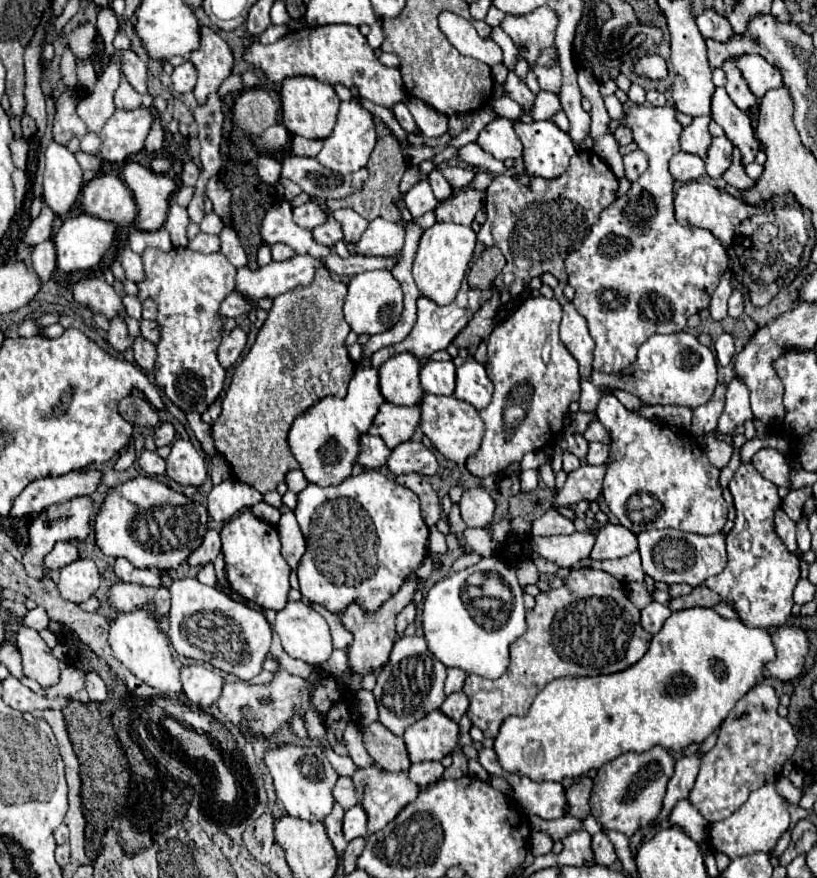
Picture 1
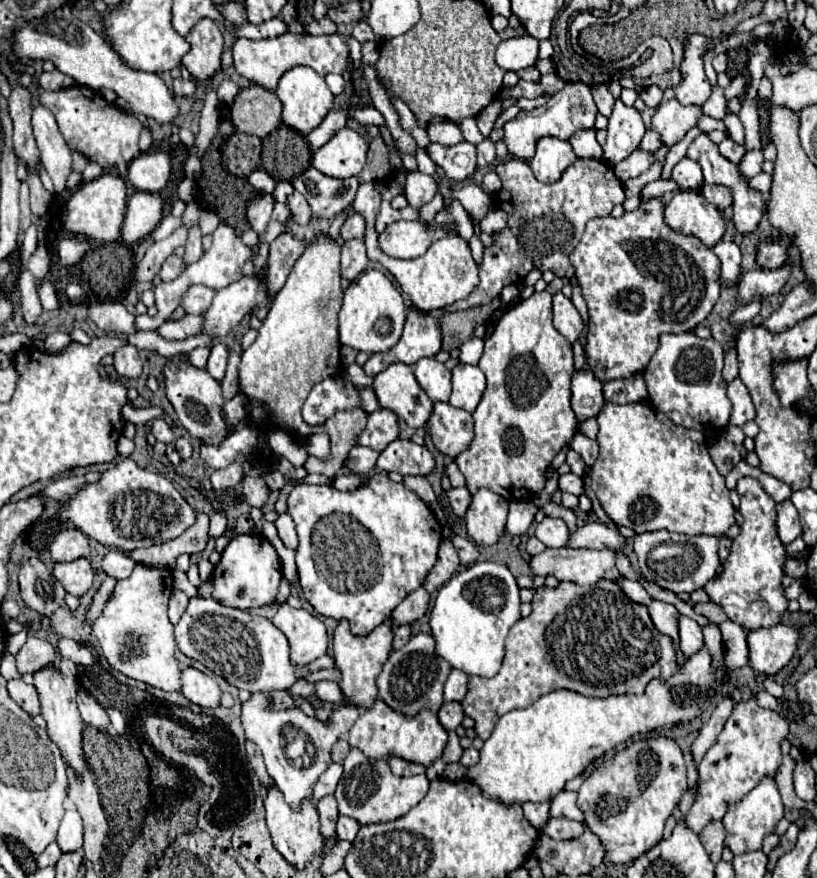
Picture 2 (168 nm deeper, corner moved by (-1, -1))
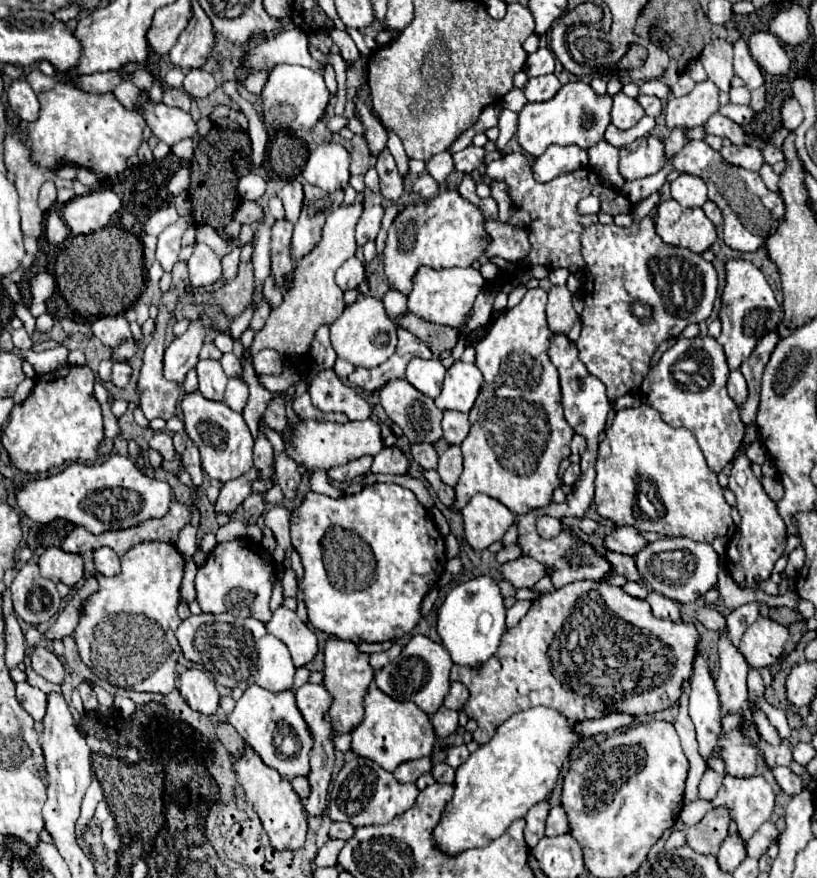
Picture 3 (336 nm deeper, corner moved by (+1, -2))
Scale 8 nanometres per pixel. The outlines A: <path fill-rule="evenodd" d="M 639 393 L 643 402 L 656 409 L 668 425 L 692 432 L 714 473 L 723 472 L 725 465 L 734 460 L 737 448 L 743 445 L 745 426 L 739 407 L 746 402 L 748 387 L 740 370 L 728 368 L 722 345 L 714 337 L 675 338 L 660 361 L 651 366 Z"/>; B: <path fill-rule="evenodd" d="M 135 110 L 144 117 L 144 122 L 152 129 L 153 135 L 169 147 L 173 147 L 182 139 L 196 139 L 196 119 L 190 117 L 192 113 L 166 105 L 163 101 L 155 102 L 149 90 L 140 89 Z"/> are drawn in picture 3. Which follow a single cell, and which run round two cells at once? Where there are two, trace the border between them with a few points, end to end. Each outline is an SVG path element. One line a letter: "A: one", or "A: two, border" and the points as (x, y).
A: two, border (731, 371), (727, 377), (726, 390), (738, 408)
B: one

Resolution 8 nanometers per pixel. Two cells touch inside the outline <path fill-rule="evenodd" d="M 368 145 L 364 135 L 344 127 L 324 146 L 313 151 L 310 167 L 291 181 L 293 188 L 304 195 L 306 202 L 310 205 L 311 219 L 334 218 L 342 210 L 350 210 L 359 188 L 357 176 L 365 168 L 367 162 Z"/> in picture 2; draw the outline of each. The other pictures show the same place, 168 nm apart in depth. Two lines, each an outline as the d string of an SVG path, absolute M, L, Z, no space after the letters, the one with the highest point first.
M341 128L324 146L313 151L311 166L329 178L357 177L365 168L368 145L364 135Z
M311 165L300 176L295 177L291 184L304 195L310 205L311 219L334 218L342 210L350 210L359 188L357 177L345 180L329 178Z

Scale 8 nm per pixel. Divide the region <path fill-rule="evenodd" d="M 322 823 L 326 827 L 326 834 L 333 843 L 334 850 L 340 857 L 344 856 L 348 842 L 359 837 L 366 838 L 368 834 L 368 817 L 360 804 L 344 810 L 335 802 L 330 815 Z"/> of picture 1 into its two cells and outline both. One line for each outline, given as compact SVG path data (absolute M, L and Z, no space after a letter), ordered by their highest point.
M335 802L333 809L330 811L330 815L325 818L324 827L326 827L326 834L329 836L330 842L333 843L333 848L337 855L342 857L348 846L348 841L345 840L343 835L343 819L346 810Z
M355 805L346 810L343 819L343 835L350 842L353 839L364 837L368 834L368 817L362 805Z

